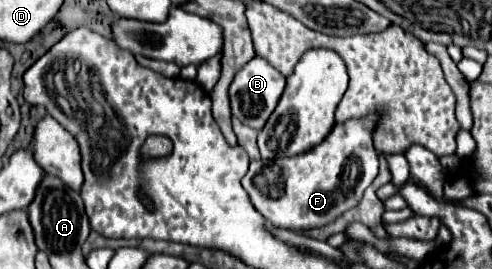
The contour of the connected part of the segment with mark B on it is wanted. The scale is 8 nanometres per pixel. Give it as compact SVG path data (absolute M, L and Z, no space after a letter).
M253 57L233 79L231 83L231 109L233 115L237 119L241 119L245 125L253 127L253 129L261 129L265 125L265 121L269 119L269 115L273 113L273 109L279 103L279 97L283 95L285 89L285 77L273 69L265 59L261 57Z

